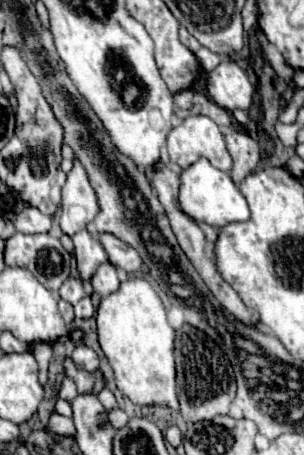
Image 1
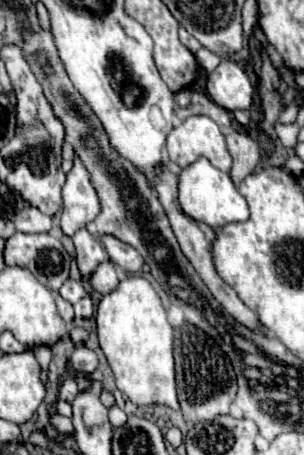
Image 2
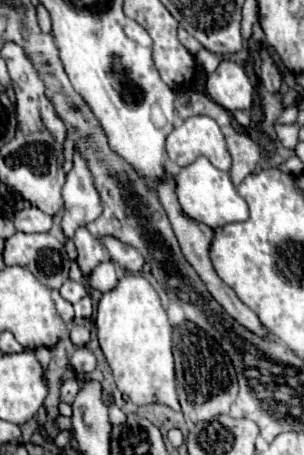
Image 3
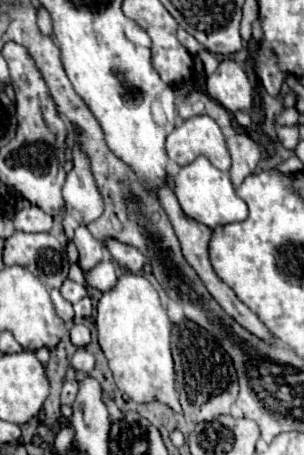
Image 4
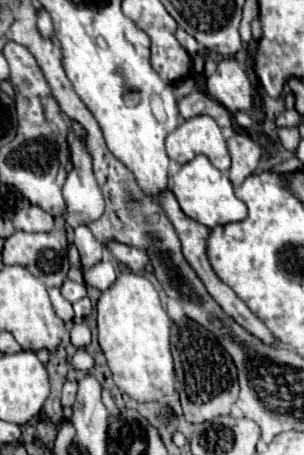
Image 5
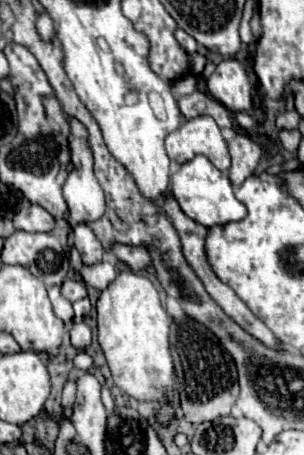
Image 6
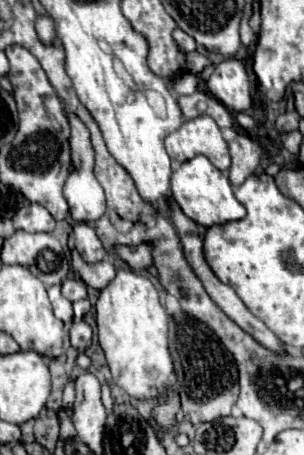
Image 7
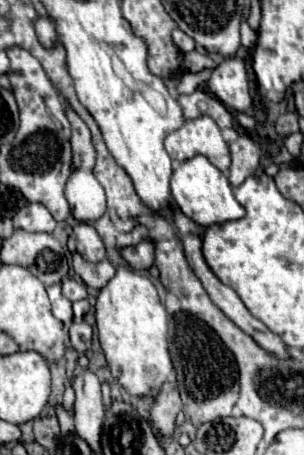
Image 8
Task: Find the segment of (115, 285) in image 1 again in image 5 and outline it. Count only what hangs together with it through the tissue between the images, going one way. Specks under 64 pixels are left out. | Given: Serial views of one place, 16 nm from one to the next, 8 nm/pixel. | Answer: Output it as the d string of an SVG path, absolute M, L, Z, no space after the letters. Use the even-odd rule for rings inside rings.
M102 260L100 264L96 264L96 270L82 270L84 280L88 286L98 288L98 290L108 290L114 282L116 282L116 266L110 260Z

